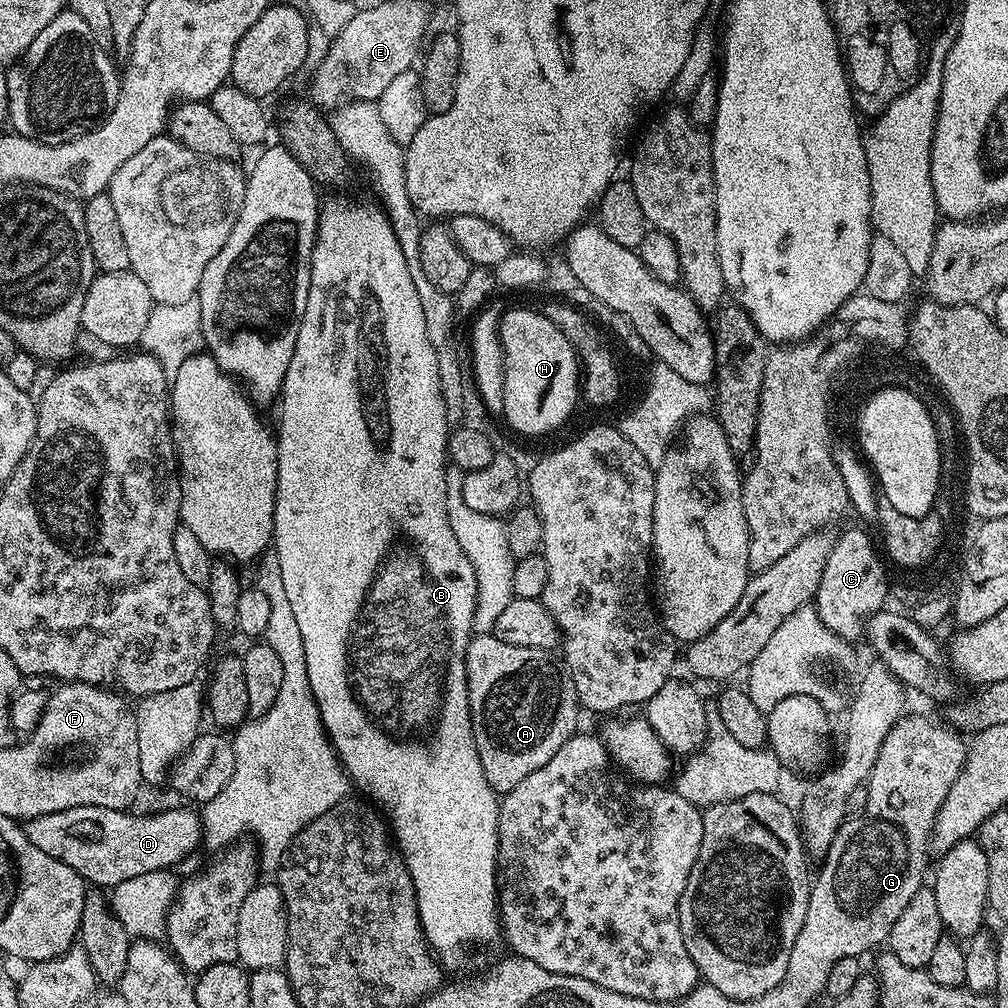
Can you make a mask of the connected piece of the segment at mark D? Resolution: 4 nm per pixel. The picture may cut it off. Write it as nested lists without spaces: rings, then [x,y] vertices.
[[[72,807],[70,810],[55,811],[54,814],[27,820],[22,827],[34,846],[70,866],[83,880],[98,888],[113,888],[130,878],[163,873],[171,864],[186,859],[200,844],[202,820],[188,808],[168,808],[153,816],[138,816],[134,813],[117,808]]]

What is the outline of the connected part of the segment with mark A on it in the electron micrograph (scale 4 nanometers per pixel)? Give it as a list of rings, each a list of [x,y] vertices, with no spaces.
[[[476,634],[468,642],[464,659],[472,737],[486,778],[498,794],[514,790],[522,778],[546,766],[546,762],[550,762],[550,758],[554,758],[554,754],[558,754],[558,750],[577,731],[578,704],[480,704],[494,680],[524,662],[526,650],[526,646],[502,642],[495,634]]]

